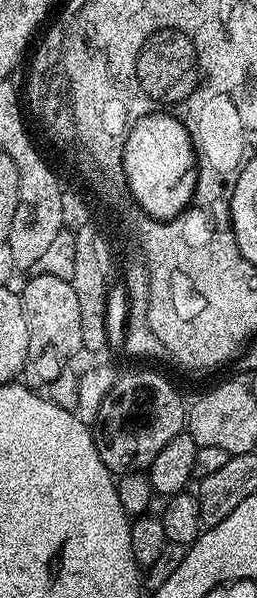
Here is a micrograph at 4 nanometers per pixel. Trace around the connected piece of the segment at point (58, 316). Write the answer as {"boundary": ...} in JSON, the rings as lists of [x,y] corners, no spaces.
{"boundary":[[[31,274],[29,278],[26,288],[21,288],[20,291],[22,308],[28,321],[28,357],[24,368],[24,379],[29,386],[42,389],[52,381],[56,381],[56,377],[60,377],[60,373],[64,373],[64,369],[71,366],[70,358],[77,351],[83,350],[80,337],[80,305],[76,302],[76,291],[72,289],[70,281],[50,275]]]}

